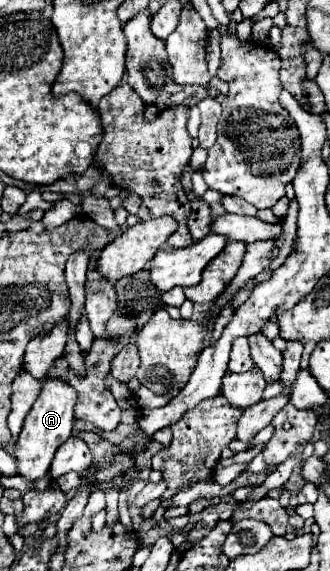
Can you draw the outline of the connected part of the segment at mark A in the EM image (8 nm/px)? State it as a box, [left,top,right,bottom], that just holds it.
[16,378,76,480]

